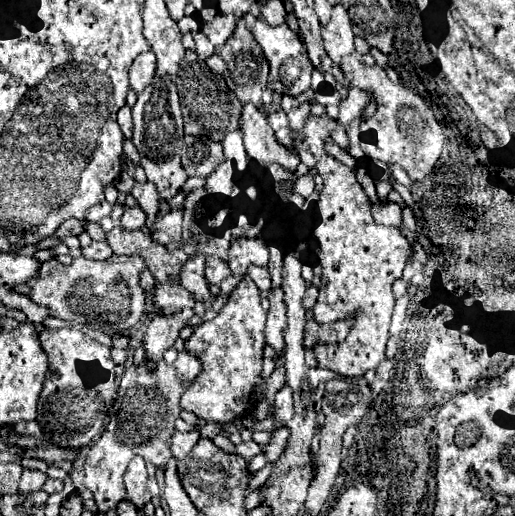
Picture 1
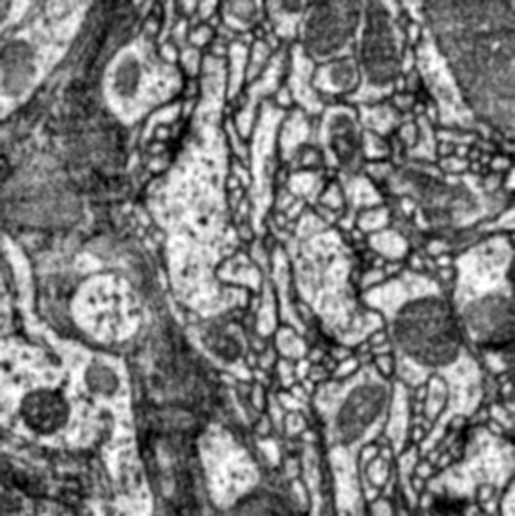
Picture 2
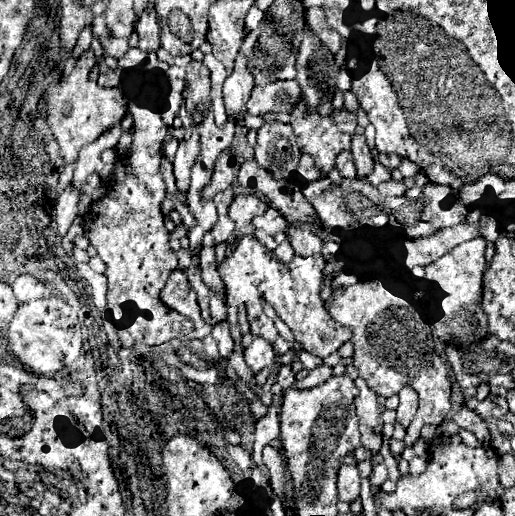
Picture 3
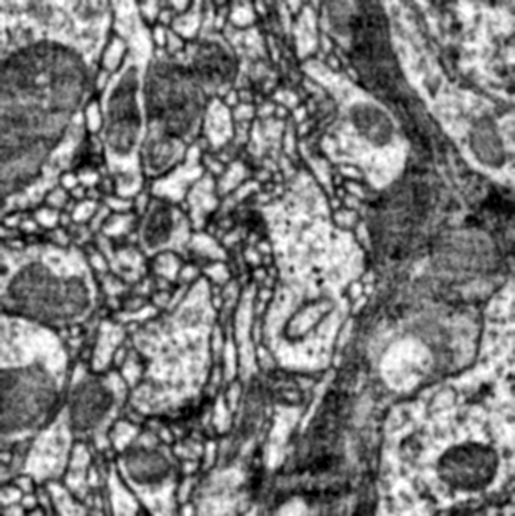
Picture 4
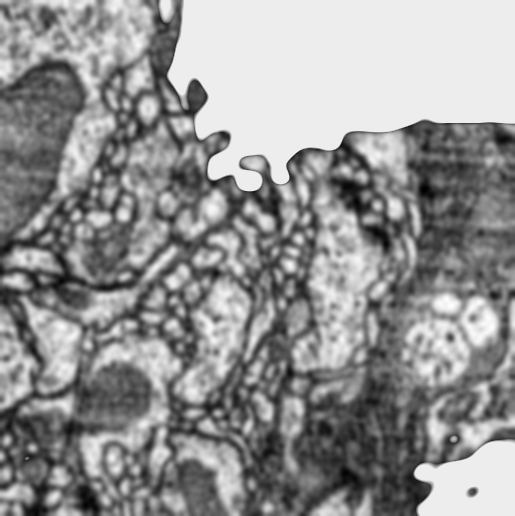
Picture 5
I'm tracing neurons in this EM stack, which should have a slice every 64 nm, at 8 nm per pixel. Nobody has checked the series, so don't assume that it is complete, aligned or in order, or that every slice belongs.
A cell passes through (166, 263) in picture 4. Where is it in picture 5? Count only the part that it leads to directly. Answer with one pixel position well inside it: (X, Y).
(204, 259)

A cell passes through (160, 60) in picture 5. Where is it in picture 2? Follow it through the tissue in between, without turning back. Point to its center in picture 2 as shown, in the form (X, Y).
(327, 30)

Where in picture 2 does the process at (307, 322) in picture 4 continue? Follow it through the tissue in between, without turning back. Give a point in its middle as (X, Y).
(238, 270)

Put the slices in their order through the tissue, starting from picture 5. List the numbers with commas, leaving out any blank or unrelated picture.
5, 3, 2, 1, 4

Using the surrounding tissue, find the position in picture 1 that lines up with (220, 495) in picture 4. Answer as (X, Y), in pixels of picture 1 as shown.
(277, 498)

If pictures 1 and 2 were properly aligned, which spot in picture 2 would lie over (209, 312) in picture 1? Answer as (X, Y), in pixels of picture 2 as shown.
(349, 238)

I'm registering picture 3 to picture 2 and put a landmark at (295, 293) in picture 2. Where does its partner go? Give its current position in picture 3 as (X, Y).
(268, 304)

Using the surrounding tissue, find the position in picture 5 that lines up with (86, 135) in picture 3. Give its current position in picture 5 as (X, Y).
(379, 158)

